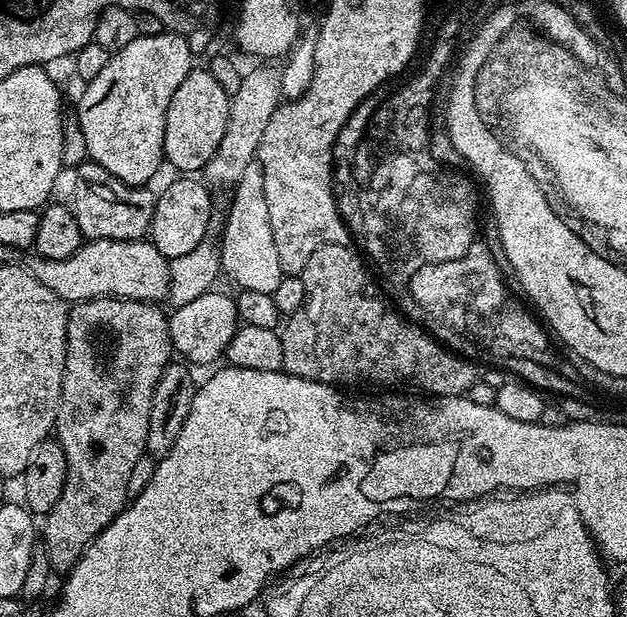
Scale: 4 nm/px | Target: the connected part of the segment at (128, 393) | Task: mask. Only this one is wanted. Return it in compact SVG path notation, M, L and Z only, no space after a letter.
M101 296L92 300L82 300L74 303L68 309L67 338L65 339L65 373L61 379L61 400L57 404L57 418L55 421L55 438L63 446L63 454L67 454L67 482L63 482L63 494L59 494L59 502L43 518L43 550L49 559L50 569L54 573L72 572L77 561L84 556L89 545L97 539L97 535L113 521L127 506L127 482L130 481L131 470L135 462L146 455L147 422L151 422L151 398L155 394L155 386L159 378L165 373L165 367L171 362L174 355L173 343L169 341L169 316L156 303L141 300L131 300L121 296Z

